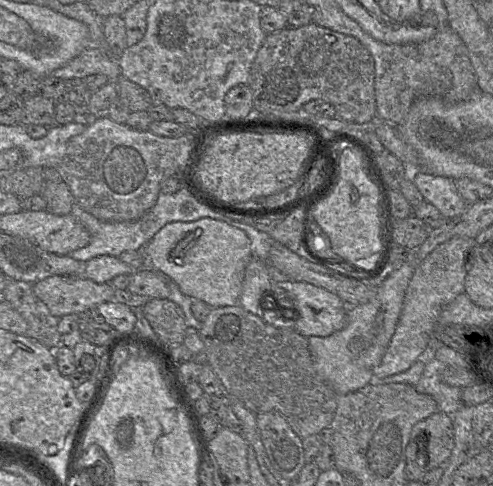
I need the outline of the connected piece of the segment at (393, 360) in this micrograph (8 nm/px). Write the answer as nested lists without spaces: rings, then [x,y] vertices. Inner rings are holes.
[[[458,237],[437,246],[420,262],[409,281],[395,331],[373,375],[383,379],[406,371],[425,350],[438,324],[442,309],[465,292],[467,262],[473,255],[475,239]]]

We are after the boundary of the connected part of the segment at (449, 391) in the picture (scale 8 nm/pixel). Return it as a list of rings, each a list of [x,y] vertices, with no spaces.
[[[435,358],[430,360],[425,364],[419,381],[413,387],[417,392],[431,396],[439,411],[453,415],[462,405],[462,388],[449,386],[442,380],[446,366]]]

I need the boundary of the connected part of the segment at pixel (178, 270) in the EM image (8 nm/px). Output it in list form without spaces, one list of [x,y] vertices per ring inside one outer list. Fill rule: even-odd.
[[[211,218],[166,224],[147,244],[147,254],[152,260],[152,269],[174,282],[184,295],[205,302],[211,308],[239,304],[245,269],[252,259],[250,240],[245,232]]]

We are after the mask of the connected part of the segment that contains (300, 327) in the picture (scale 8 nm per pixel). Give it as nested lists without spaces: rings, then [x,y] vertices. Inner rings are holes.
[[[294,280],[282,283],[273,283],[273,293],[276,296],[284,298],[285,296],[292,301],[293,308],[298,310],[298,315],[294,324],[294,331],[306,338],[326,337],[336,331],[343,329],[347,323],[347,305],[331,292],[316,287],[306,282]]]

